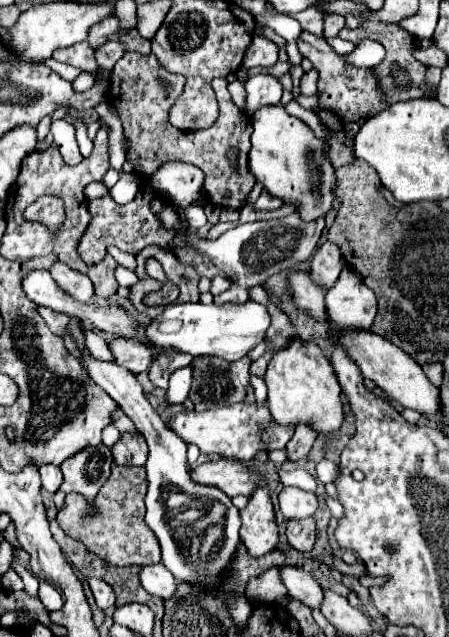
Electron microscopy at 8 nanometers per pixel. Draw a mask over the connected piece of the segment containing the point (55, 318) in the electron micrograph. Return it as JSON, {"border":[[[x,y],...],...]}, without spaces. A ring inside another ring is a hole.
{"border":[[[42,305],[38,307],[38,311],[40,311],[40,315],[44,317],[44,321],[48,323],[48,327],[52,329],[52,333],[60,335],[60,337],[64,339],[66,347],[70,349],[70,353],[76,357],[76,349],[74,349],[74,343],[72,343],[72,341],[70,341],[70,337],[66,335],[66,323],[68,323],[66,315],[64,315],[64,313],[58,313],[58,311],[50,309],[50,307],[42,307]]]}

